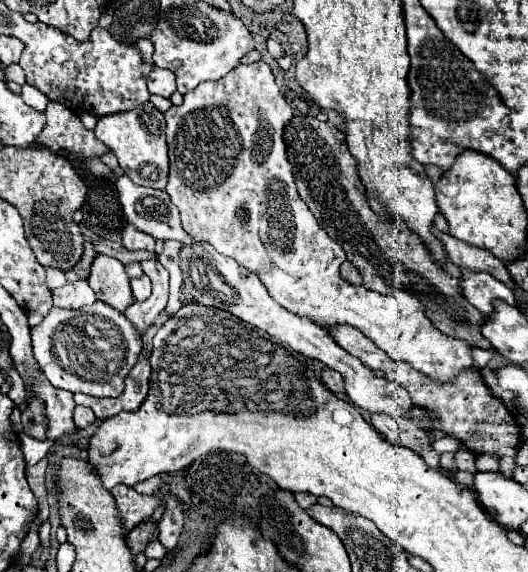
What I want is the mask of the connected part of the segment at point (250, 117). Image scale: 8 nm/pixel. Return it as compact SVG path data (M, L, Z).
M254 62L250 66L246 64L238 64L234 70L230 70L224 78L216 80L216 82L202 82L200 86L196 86L192 92L184 94L184 102L180 106L172 106L166 114L166 140L168 140L168 156L170 156L170 180L168 180L168 186L166 186L166 192L168 196L172 198L172 202L178 206L180 210L180 216L182 216L182 228L198 242L208 242L212 244L220 254L224 256L230 256L234 258L238 264L242 264L244 268L248 268L250 272L254 272L262 284L268 288L270 296L282 304L286 310L298 314L298 316L306 316L310 320L314 320L320 328L328 330L330 324L338 324L338 322L344 322L344 324L350 324L354 328L358 328L364 336L368 336L380 350L384 350L392 360L398 360L398 362L408 362L412 364L418 372L426 374L428 378L432 378L434 382L454 382L456 376L462 372L462 370L470 370L474 368L474 362L472 362L472 348L470 344L458 340L458 338L450 338L446 334L442 334L440 330L436 330L432 326L432 322L426 318L424 314L424 306L418 298L410 296L410 294L396 294L396 296L390 296L390 294L378 294L378 292L370 292L362 286L352 286L348 282L344 282L340 278L340 266L342 262L346 260L346 254L342 250L342 246L338 246L338 242L334 242L322 228L320 224L316 222L314 214L310 212L310 208L302 202L298 190L296 190L296 184L294 184L294 174L292 174L292 166L288 162L288 156L286 156L286 144L284 144L284 126L296 116L296 112L292 110L292 106L284 100L284 96L280 94L280 88L278 84L274 82L274 74L270 70L270 66L266 62Z

